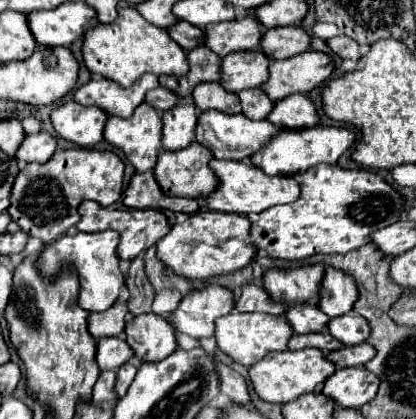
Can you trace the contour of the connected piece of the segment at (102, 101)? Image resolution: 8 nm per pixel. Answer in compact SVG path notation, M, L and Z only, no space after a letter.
M146 73L136 81L136 85L122 89L110 79L92 79L90 83L82 85L76 93L74 99L76 103L82 103L86 107L94 105L104 109L108 115L118 115L118 117L130 117L134 109L144 101L144 93L148 89L158 87L158 77L152 73Z

